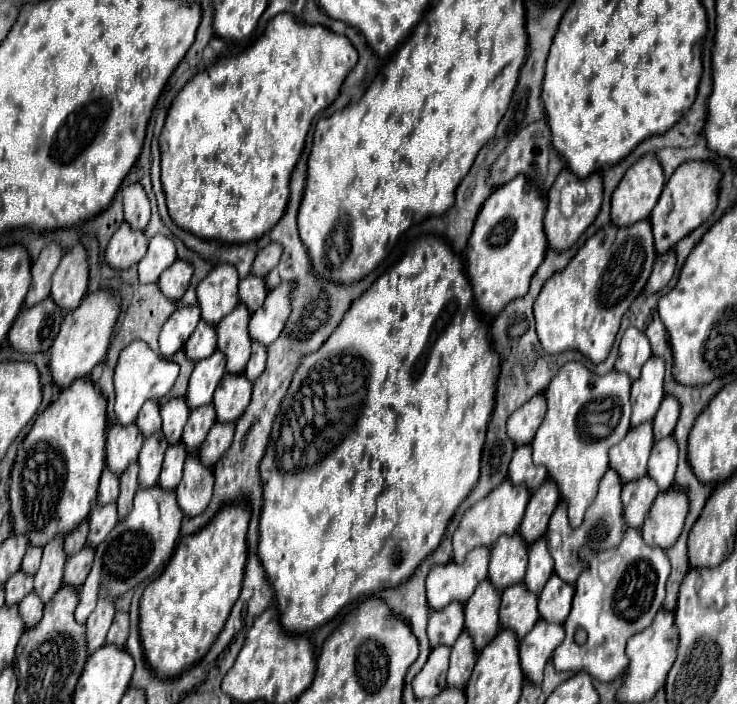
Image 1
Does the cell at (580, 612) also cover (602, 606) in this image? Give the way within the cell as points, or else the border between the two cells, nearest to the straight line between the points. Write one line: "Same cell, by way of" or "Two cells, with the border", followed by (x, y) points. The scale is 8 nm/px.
Same cell, by way of (590, 606)

